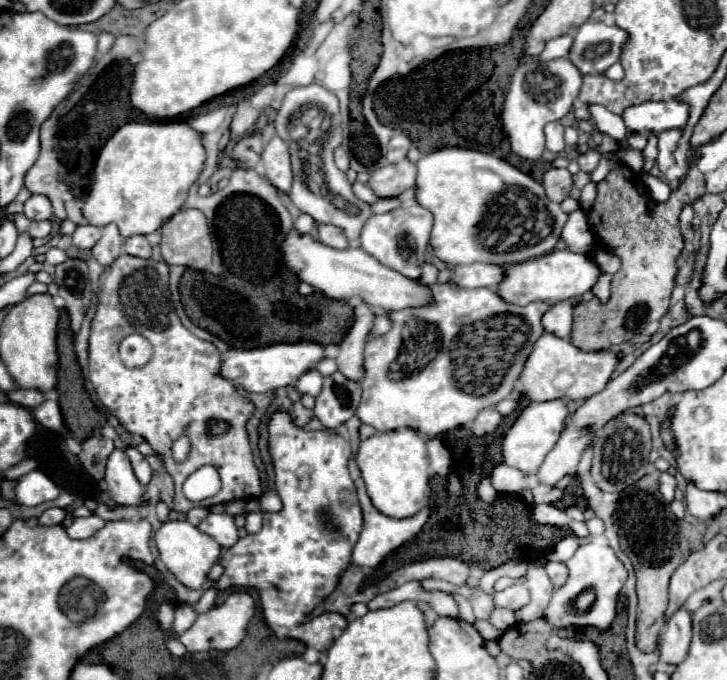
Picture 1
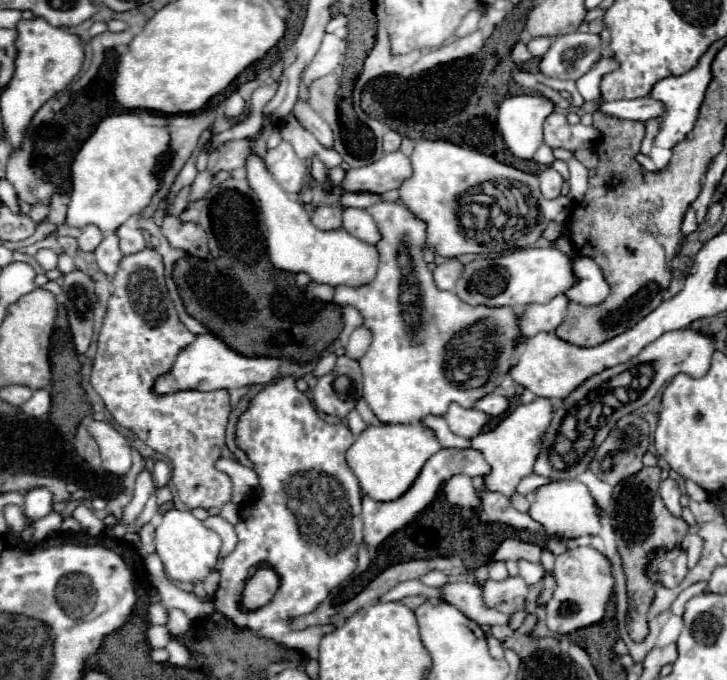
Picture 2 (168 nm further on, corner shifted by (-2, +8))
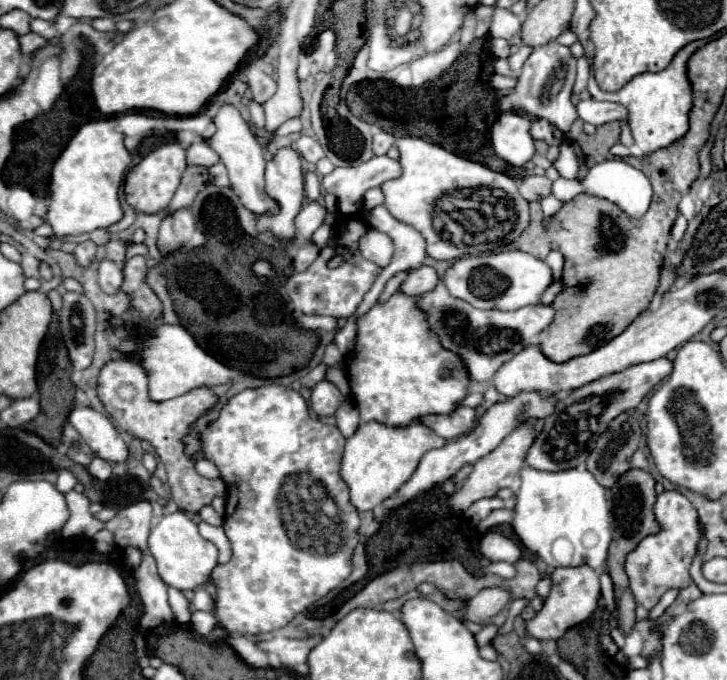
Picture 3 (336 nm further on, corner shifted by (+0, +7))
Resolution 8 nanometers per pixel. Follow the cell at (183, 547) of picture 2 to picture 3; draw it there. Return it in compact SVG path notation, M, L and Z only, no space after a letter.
M184 511L162 515L162 519L150 531L148 551L156 559L158 573L162 577L162 581L170 587L180 589L180 591L198 589L198 587L206 585L212 569L216 567L216 557L218 557L216 545L212 545L210 541L200 537L198 527Z

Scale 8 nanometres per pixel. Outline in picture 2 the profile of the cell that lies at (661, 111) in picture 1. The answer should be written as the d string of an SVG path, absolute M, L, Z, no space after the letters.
M634 98L634 100L616 100L616 102L600 102L598 110L606 116L614 116L614 118L622 118L622 120L650 120L650 118L658 118L664 112L664 106L650 98Z

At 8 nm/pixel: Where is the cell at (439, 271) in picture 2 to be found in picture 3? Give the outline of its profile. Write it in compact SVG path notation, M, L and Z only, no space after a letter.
M422 265L420 269L412 271L408 275L408 279L402 283L402 291L408 293L408 295L422 295L422 293L430 293L440 281L440 275L434 267L428 267L428 265Z

